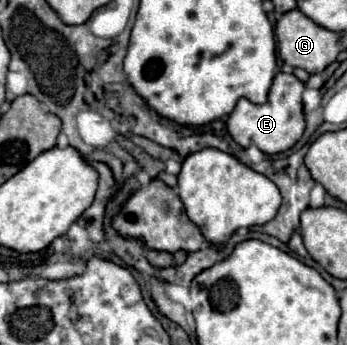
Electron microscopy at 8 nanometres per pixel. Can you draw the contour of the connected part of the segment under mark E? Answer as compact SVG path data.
M278 72L272 82L266 104L252 104L250 100L240 98L238 106L234 108L234 112L230 114L226 122L228 132L234 138L234 142L240 144L242 148L256 144L264 154L280 154L280 152L290 150L302 138L304 128L306 128L304 110L302 110L304 88L306 86L294 74Z

